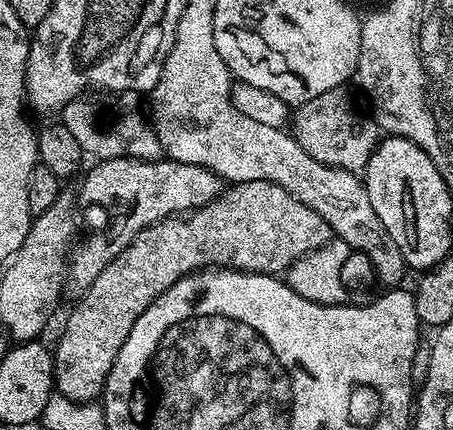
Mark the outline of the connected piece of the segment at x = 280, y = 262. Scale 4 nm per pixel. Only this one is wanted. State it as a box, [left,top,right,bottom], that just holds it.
[53,181,332,403]

